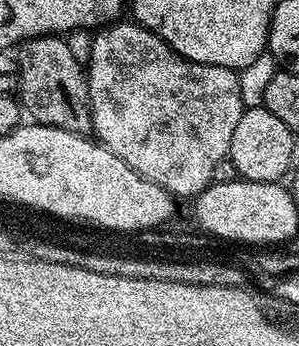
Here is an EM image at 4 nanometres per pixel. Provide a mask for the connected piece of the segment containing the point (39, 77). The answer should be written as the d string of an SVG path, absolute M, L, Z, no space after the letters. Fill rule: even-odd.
M61 35L28 39L19 47L16 59L18 100L33 123L81 135L93 131L87 73L83 63L75 59L67 39Z

